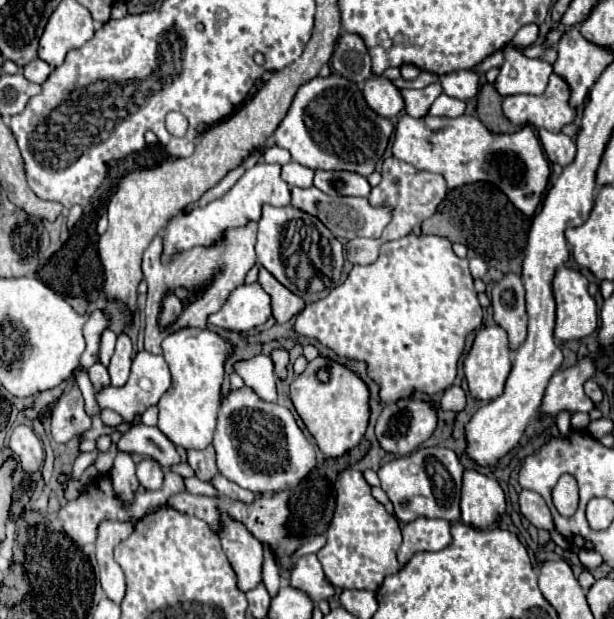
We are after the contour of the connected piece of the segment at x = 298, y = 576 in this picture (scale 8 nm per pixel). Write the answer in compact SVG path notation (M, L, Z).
M313 553L303 555L291 563L289 587L307 593L315 603L319 603L321 599L329 599L333 595L333 585L325 577L319 559Z

